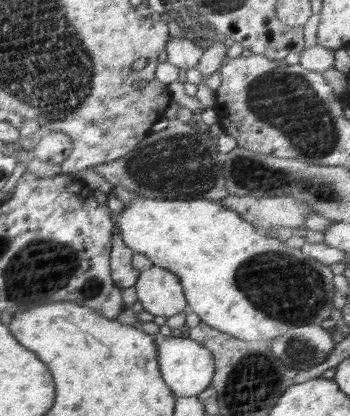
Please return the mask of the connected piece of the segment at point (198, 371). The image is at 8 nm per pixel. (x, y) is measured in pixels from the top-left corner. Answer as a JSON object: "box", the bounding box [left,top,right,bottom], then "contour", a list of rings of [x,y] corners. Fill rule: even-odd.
{"box":[156,334,216,399],"contour":[[[162,334],[156,335],[160,357],[161,375],[166,385],[173,391],[177,399],[180,397],[197,397],[206,387],[210,386],[216,373],[216,364],[213,355],[208,349],[190,339],[166,338]]]}

